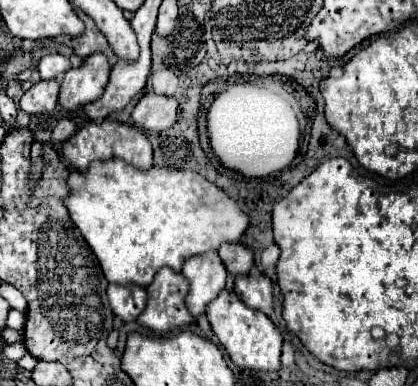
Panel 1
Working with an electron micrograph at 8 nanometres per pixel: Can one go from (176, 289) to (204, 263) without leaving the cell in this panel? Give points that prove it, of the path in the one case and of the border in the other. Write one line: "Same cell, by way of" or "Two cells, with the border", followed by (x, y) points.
Two cells, with the border (181, 272), (188, 279), (189, 282), (189, 292), (188, 295), (185, 295), (185, 305), (187, 305), (189, 313), (192, 313), (193, 317), (196, 318)

